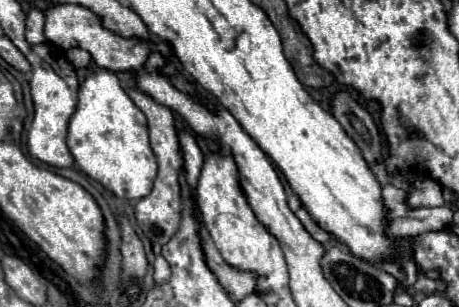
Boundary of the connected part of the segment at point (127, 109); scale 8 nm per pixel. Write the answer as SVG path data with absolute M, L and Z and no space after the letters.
M96 69L84 79L66 143L76 165L118 199L142 199L150 193L158 167L148 141L146 117L124 93L114 71Z

